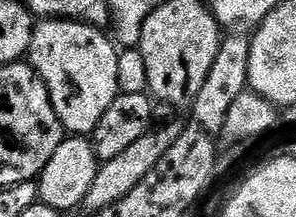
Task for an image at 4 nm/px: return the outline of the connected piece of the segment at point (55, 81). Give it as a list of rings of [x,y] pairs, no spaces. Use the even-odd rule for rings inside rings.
[[[42,19],[34,24],[28,62],[40,81],[44,81],[48,97],[52,97],[52,109],[56,109],[56,117],[60,117],[62,130],[67,136],[93,136],[96,125],[100,125],[100,117],[108,113],[108,105],[112,105],[112,101],[116,101],[120,93],[116,77],[119,48],[115,40],[106,34],[105,30],[94,27],[91,23],[78,23],[74,19]]]

